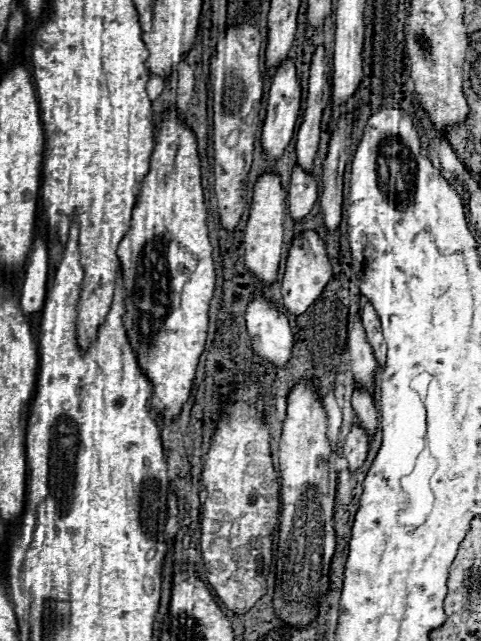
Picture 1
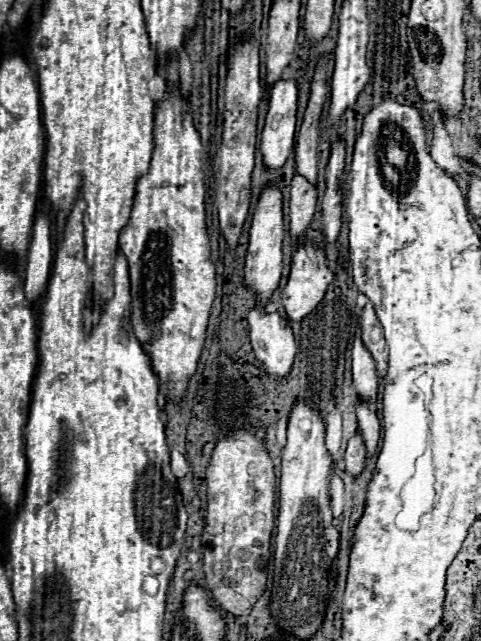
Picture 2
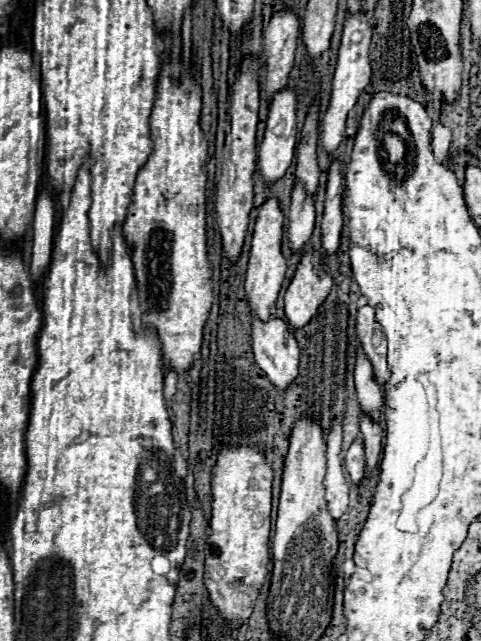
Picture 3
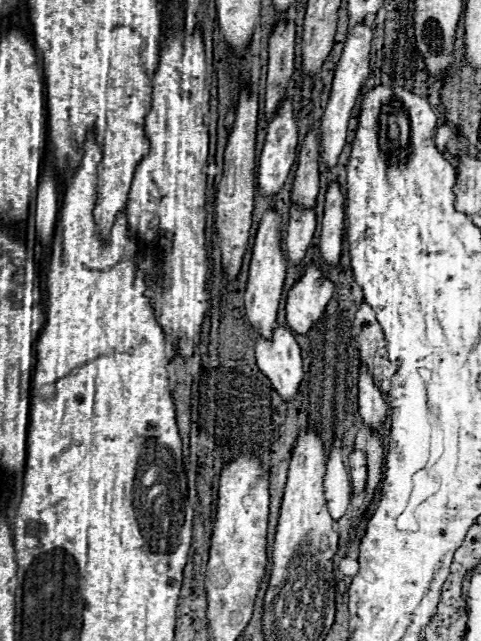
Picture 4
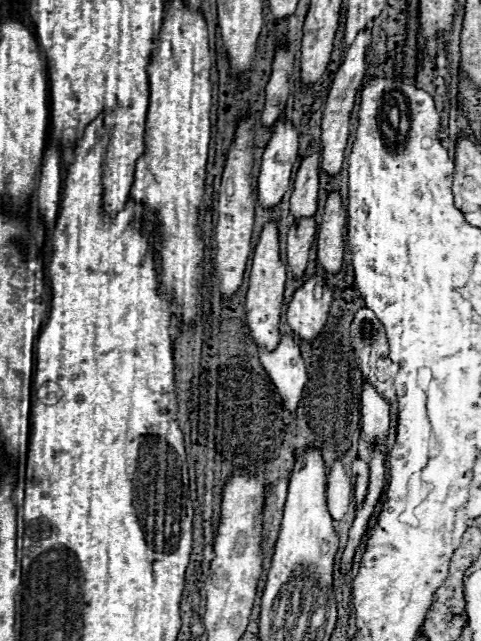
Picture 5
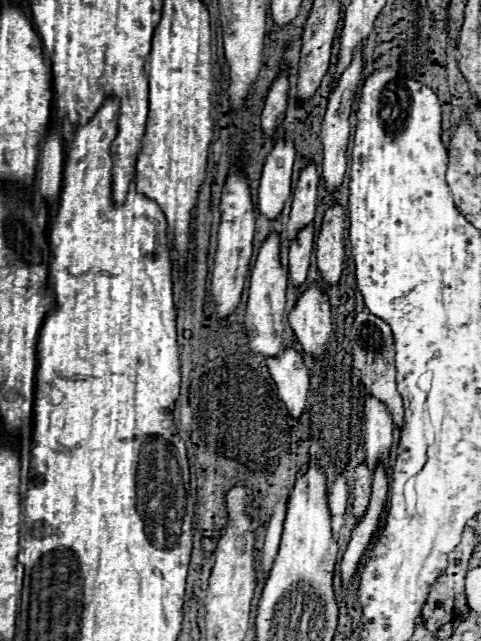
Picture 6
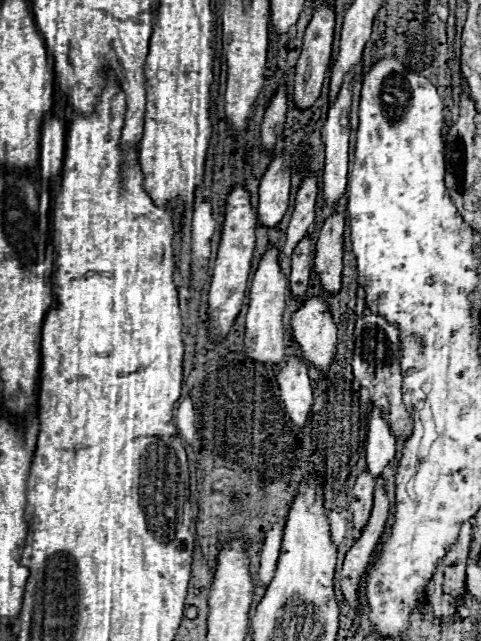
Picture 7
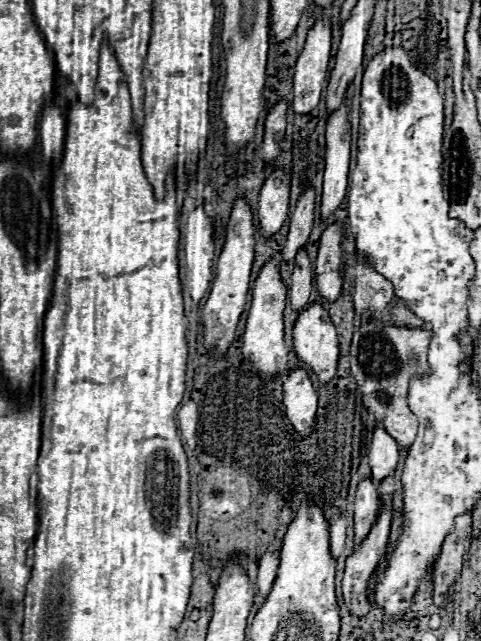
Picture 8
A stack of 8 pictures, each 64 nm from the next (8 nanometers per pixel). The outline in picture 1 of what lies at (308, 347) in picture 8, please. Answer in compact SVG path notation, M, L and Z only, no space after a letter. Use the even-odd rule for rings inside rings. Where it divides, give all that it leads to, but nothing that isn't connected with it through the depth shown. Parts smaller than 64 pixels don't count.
M304 230L300 236L294 236L288 252L288 260L286 260L284 280L282 280L282 300L286 310L294 316L300 316L302 312L306 312L306 308L310 308L310 304L314 304L320 298L330 278L332 278L332 266L328 262L328 254L320 236L314 230Z

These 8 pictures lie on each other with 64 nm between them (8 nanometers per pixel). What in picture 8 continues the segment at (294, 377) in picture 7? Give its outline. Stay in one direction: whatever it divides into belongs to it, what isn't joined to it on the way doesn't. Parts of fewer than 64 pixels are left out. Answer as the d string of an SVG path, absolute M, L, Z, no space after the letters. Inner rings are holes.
M294 370L284 378L284 408L294 430L300 436L314 432L314 418L318 410L318 398L314 386L304 370Z

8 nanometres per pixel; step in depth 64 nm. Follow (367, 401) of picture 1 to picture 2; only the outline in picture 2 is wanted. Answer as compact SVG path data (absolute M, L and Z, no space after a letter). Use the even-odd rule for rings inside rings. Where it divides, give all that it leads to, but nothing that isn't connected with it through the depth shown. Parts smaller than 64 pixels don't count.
M362 400L356 406L356 416L358 416L358 432L362 434L362 438L366 442L368 456L374 456L376 448L378 448L378 440L380 440L380 430L382 430L380 420L378 420L374 408Z

